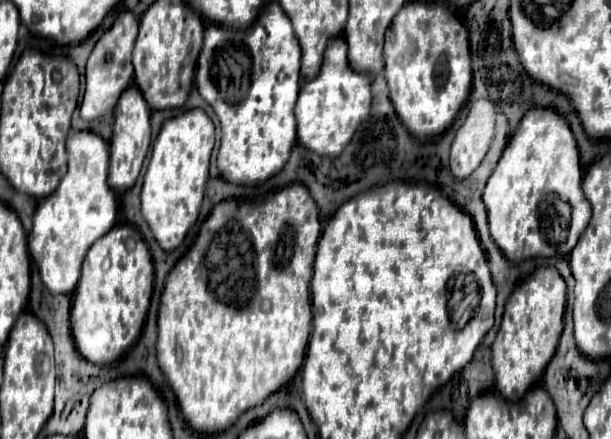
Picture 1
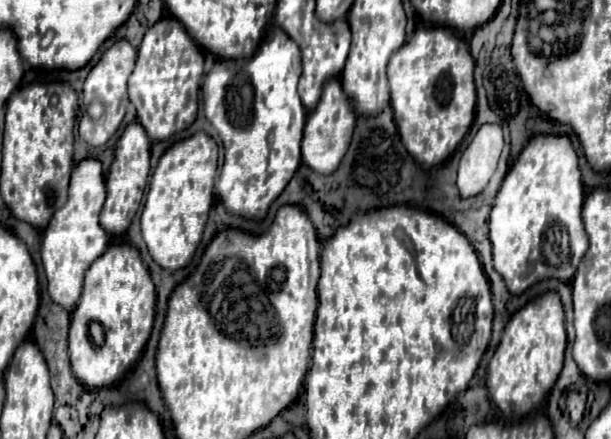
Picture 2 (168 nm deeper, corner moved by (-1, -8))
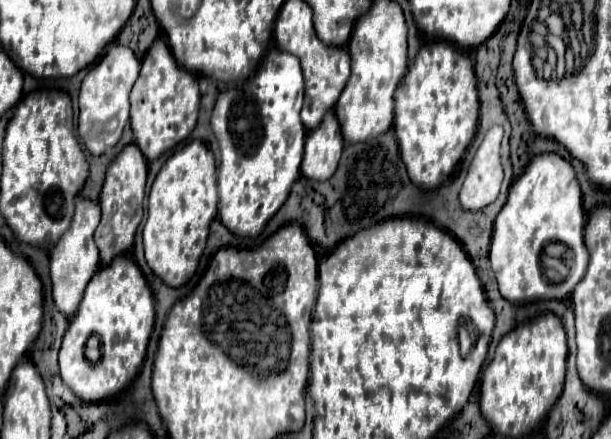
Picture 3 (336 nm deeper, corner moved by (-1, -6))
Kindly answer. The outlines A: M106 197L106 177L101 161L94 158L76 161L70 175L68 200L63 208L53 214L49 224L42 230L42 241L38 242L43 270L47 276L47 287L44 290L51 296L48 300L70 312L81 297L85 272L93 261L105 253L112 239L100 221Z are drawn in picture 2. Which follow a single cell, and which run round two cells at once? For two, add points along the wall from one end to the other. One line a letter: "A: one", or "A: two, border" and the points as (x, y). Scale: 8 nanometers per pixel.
A: one

